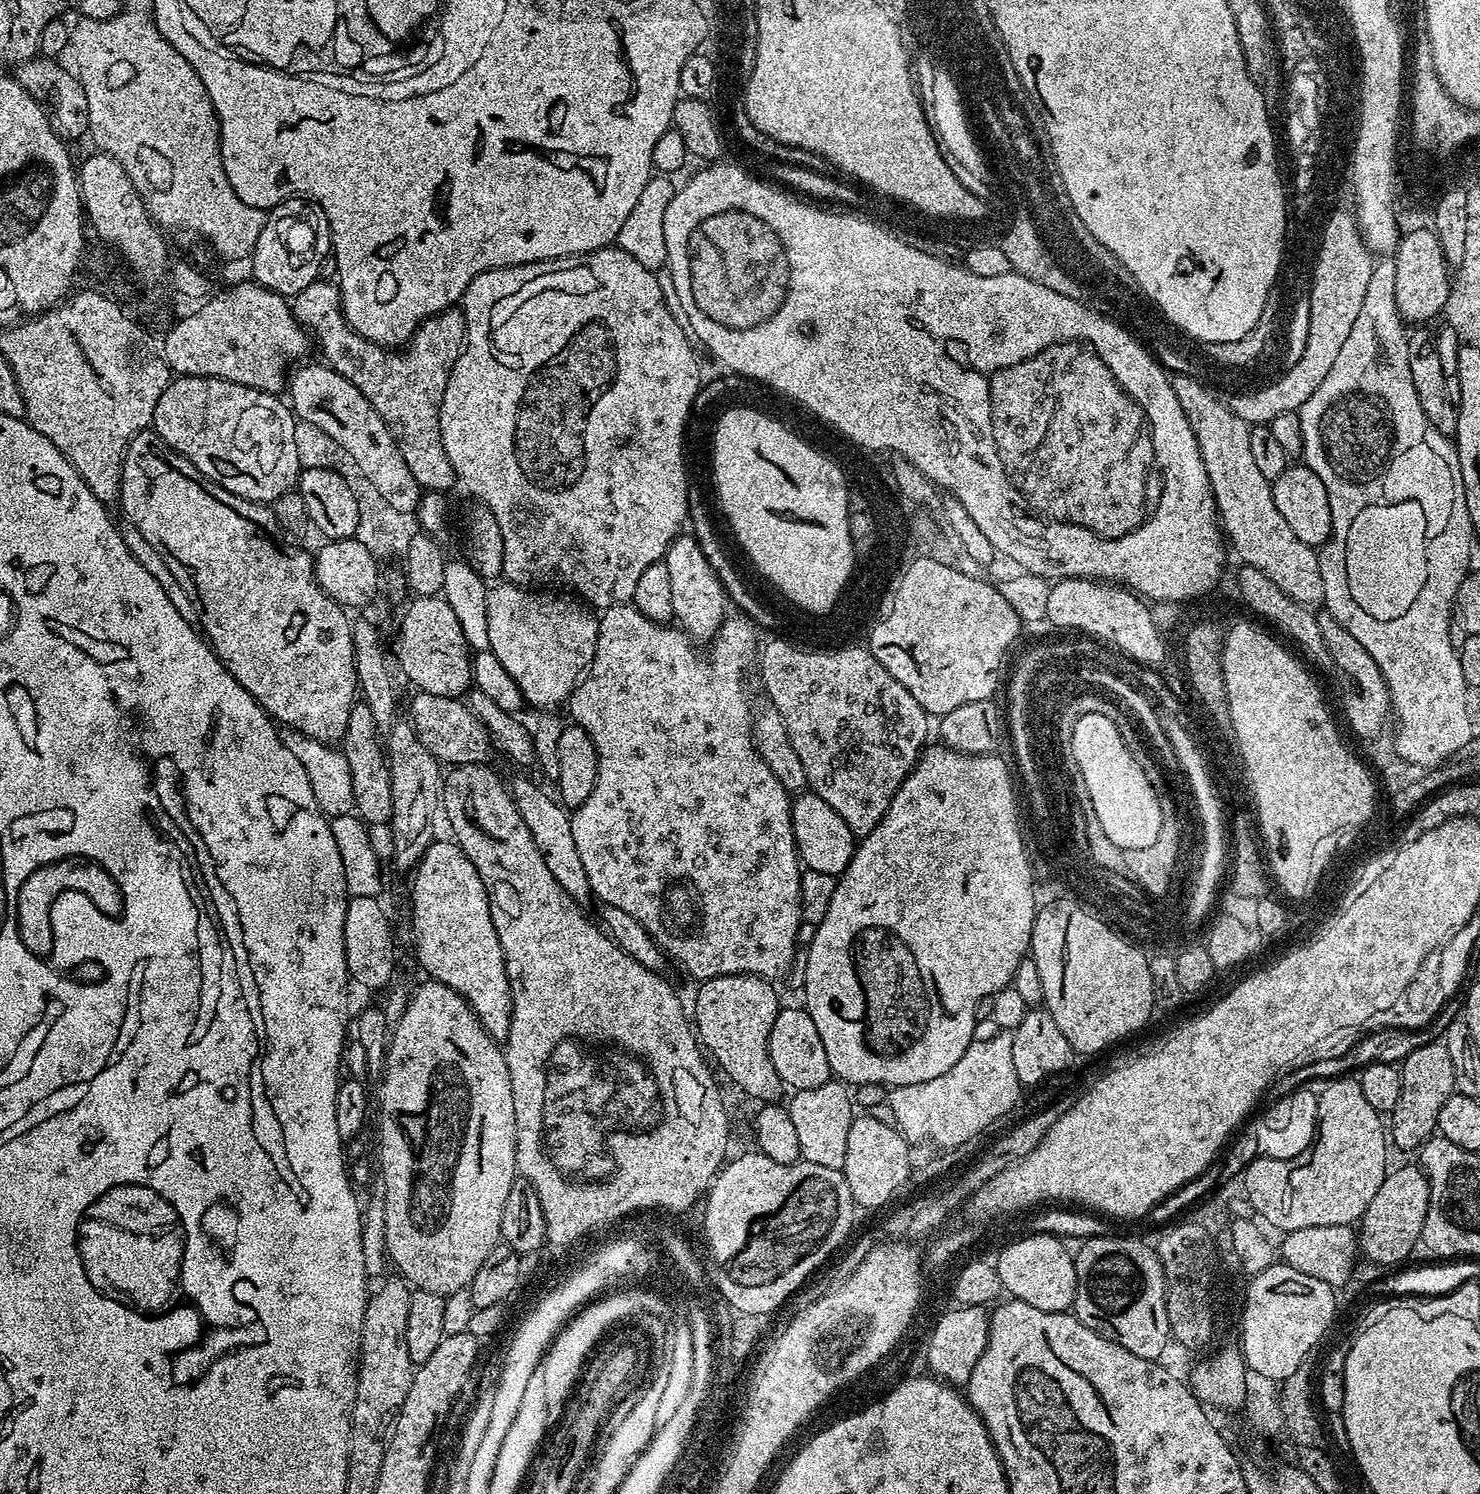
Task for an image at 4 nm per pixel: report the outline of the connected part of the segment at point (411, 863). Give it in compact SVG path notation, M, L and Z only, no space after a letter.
M397 719L392 733L386 738L386 755L390 767L390 782L394 810L392 828L392 856L400 868L415 869L426 850L437 839L436 812L442 808L442 765L422 746L418 734L407 719Z

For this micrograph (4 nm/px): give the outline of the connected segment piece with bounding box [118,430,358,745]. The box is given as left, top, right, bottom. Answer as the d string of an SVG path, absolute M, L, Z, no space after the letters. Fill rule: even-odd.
M155 430L142 431L129 442L124 464L121 466L118 504L124 507L124 512L128 515L127 523L137 527L147 542L154 546L154 549L162 556L163 562L166 562L170 568L171 573L178 578L179 585L190 596L190 601L194 602L194 607L200 616L199 627L212 651L226 666L226 670L230 670L233 678L264 707L264 711L272 717L273 721L280 726L285 724L283 726L285 729L300 732L320 743L335 745L343 741L346 734L346 722L350 722L350 710L358 700L355 648L352 641L353 621L350 617L348 618L349 613L341 608L338 602L334 602L334 598L326 595L322 586L318 586L313 553L299 548L296 545L299 543L289 539L284 527L272 513L271 507L259 504L257 500L247 500L238 494L230 494L230 490L226 490L221 484L215 484L213 480L206 479L185 456L175 452Z

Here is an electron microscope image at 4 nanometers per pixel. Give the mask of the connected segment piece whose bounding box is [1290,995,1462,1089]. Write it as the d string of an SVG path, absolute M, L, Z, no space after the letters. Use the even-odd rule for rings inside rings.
M1455 995L1444 1006L1442 1006L1439 1017L1428 1024L1427 1027L1406 1029L1406 1028L1388 1028L1379 1029L1377 1032L1370 1032L1368 1035L1362 1035L1360 1039L1345 1053L1335 1060L1322 1060L1314 1064L1308 1064L1301 1068L1293 1068L1290 1072L1292 1078L1291 1087L1299 1089L1305 1087L1306 1083L1312 1079L1330 1079L1332 1077L1343 1077L1353 1068L1359 1070L1368 1064L1394 1064L1399 1065L1400 1061L1405 1060L1418 1046L1426 1046L1433 1043L1443 1033L1452 1022L1461 1019L1462 1000L1459 995Z

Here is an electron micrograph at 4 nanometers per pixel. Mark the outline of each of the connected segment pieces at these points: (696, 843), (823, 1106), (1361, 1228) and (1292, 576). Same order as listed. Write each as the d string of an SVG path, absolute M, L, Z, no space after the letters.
M631 602L627 604L611 604L609 608L603 609L599 613L598 619L600 622L598 626L598 646L592 659L592 665L588 667L588 671L584 673L580 683L576 685L575 690L566 701L566 708L572 711L571 719L578 726L582 726L582 730L586 730L586 734L590 734L590 738L594 742L594 750L598 750L598 754L600 755L598 758L598 782L594 782L594 790L590 793L590 798L586 798L586 802L582 802L582 806L571 813L574 843L578 845L578 855L582 857L582 866L586 866L586 878L592 887L592 896L595 899L598 898L597 901L600 904L609 904L618 910L626 910L626 914L630 914L630 918L642 922L642 926L652 935L654 942L663 950L664 955L668 957L669 961L676 963L677 960L696 979L696 982L703 982L710 978L718 978L719 976L733 976L734 974L762 976L764 979L773 982L779 981L779 976L787 977L792 971L794 961L797 959L796 939L800 936L800 928L802 929L802 921L800 918L800 878L802 875L802 865L799 850L796 848L794 826L792 825L793 797L782 786L782 782L778 782L774 770L770 770L767 762L760 757L760 751L756 748L756 741L752 738L754 704L748 701L748 684L744 679L747 678L748 671L751 668L753 671L758 664L758 643L756 644L757 625L746 615L729 615L725 619L724 625L720 627L720 633L717 634L715 640L711 641L712 660L707 660L706 657L700 656L699 650L696 649L699 647L697 647L687 632L681 630L679 627L665 626L663 623L652 620L646 614L639 612L636 609L636 605Z
M833 1078L814 1090L793 1091L792 1101L786 1107L790 1122L798 1133L800 1159L814 1162L814 1166L843 1169L846 1162L847 1138L854 1119L853 1093L849 1085Z
M1412 1164L1393 1167L1384 1177L1382 1186L1378 1186L1378 1194L1370 1198L1370 1206L1366 1206L1361 1215L1358 1221L1358 1248L1363 1259L1365 1256L1376 1264L1400 1266L1415 1250L1416 1244L1418 1248L1421 1243L1420 1235L1430 1202L1430 1186L1424 1169Z
M1223 399L1218 406L1212 406L1210 400L1204 404L1208 412L1200 416L1200 408L1196 408L1196 420L1189 422L1218 422L1214 428L1214 438L1218 440L1218 448L1212 448L1212 462L1205 462L1206 470L1210 470L1210 490L1216 503L1216 515L1219 519L1223 535L1227 543L1241 556L1244 564L1254 566L1278 586L1287 596L1305 606L1316 606L1324 598L1324 579L1320 573L1320 558L1317 549L1311 544L1302 542L1290 530L1286 518L1282 518L1278 506L1274 506L1272 481L1261 474L1250 451L1250 426L1234 414L1231 407Z

